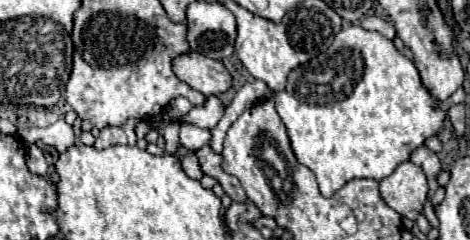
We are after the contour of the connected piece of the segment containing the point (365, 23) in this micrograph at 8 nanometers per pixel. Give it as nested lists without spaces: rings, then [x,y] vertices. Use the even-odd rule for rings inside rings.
[[[364,16],[362,22],[360,22],[360,26],[364,30],[376,30],[376,32],[380,32],[382,36],[386,36],[390,40],[396,36],[396,28],[388,20],[384,20],[380,16]]]

